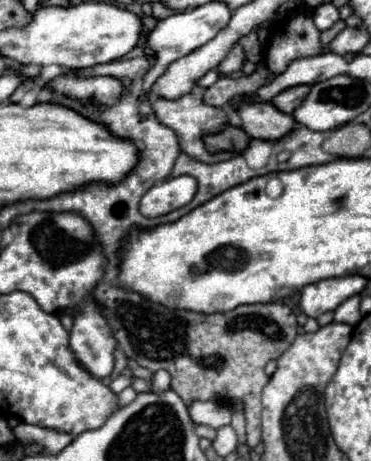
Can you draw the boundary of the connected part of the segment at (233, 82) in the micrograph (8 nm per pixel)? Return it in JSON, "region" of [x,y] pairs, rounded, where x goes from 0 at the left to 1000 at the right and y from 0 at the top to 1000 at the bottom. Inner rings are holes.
{"region":[[[714,143],[698,145],[679,163],[666,167],[593,165],[569,191],[558,191],[553,221],[574,226],[574,230],[601,230],[639,206],[690,197],[704,184],[728,176],[736,165]]]}

